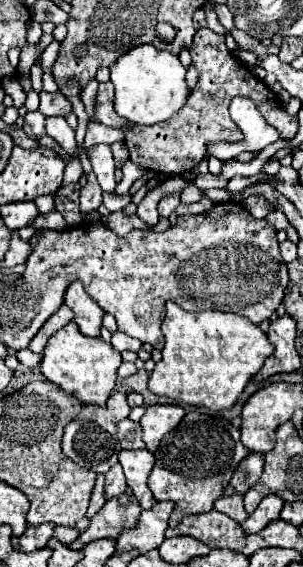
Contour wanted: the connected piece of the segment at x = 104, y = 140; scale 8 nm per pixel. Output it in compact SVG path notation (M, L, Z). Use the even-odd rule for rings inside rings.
M90 121L85 135L84 148L89 149L99 144L111 145L123 142L124 133L121 129L113 129L99 123Z

